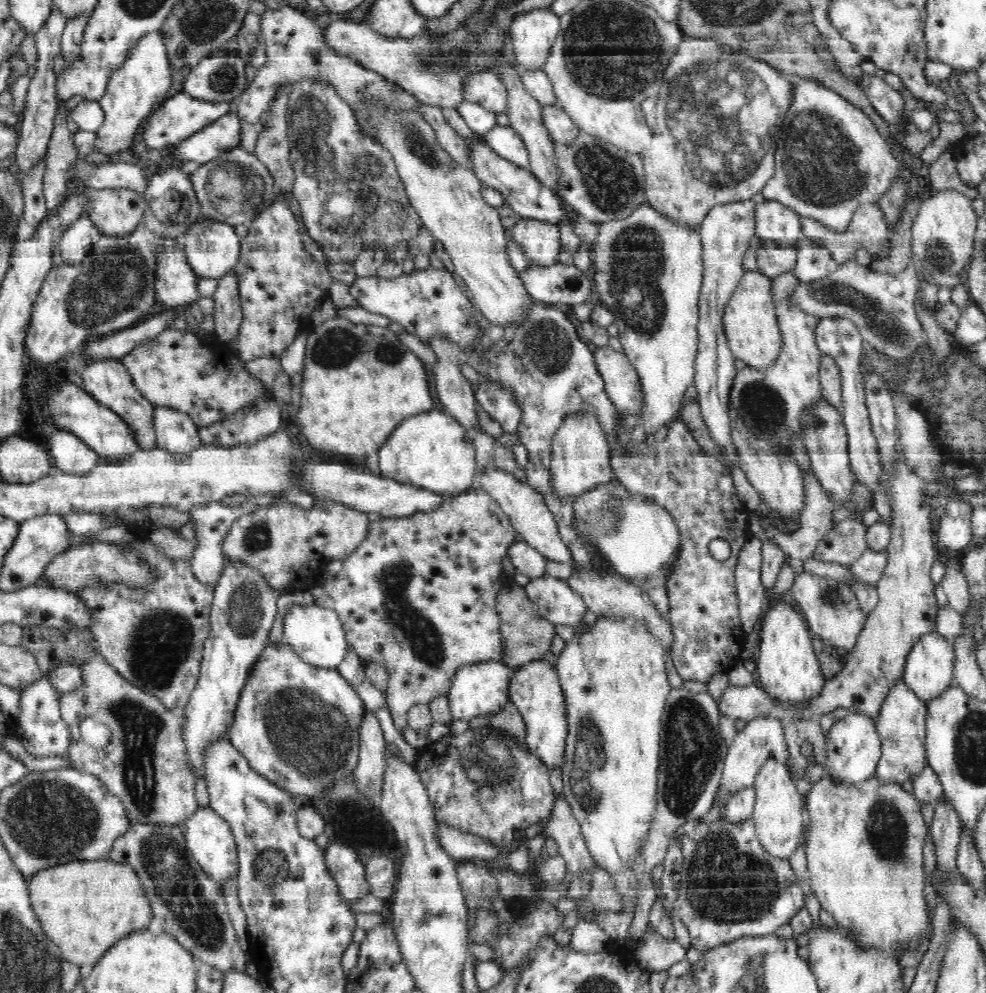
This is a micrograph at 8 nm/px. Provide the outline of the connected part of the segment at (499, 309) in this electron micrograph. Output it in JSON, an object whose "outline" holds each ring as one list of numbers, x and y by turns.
{"outline":[[375,108,371,116,374,124,374,140,392,156,400,179,405,186,410,204,416,209,428,232,439,240,448,252,455,266,457,275,463,278,467,290,477,310,486,316,494,325,509,327,518,324,526,316,531,304,535,301,527,294,520,271,516,270,506,254,506,230,500,221,496,208,487,206,481,195,483,185,480,178,471,169,455,162,448,152,438,144,434,130,427,124,419,112,387,112,385,108]]}

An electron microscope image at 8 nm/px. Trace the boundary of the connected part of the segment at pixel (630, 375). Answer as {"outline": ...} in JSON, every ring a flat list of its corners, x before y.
{"outline":[[610,345,594,348,595,363,604,381,604,388,607,394,607,398,615,404,615,408,620,414,626,412,631,415,634,412,638,412,642,408,642,391,640,380,637,372,634,370,633,364,630,364,630,360,624,354,624,352,617,352,612,349]]}

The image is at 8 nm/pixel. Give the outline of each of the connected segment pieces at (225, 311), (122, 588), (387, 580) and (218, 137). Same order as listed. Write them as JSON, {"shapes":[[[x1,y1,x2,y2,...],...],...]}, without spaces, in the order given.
{"shapes":[[[236,270,222,276,222,279,217,279,218,286,213,296,215,300,214,337,224,343,233,341,237,337,243,321,239,286,235,274]],[[137,528,132,540,122,540,121,548,131,548,139,558,145,560,146,567,154,573,154,582,146,588,138,585,109,584,104,588,82,588,76,593,78,599,90,609,92,624,87,634,95,643,97,652,105,662,114,667,128,682,158,697,166,708,184,708,197,688,198,676,205,644,210,636,210,614,215,586,203,584,193,572,190,559,178,559,166,555,158,544,149,540,149,529]],[[471,488,458,495,450,495,445,500,441,508,433,512,418,512,413,516,402,516,400,519,386,519,381,515,369,514,369,529,364,541,354,549,343,561,340,572,329,578,329,581,320,581,314,584,311,589,315,604,318,607,330,609,338,615,342,623,343,631,346,634,348,651,354,651,356,657,362,663,380,662,384,665,389,674,389,683,385,690,386,706,394,720,394,727,398,730,409,727,408,712,410,708,417,704,426,704,434,700,438,695,446,695,450,688,451,680,455,672,462,666,476,661,502,661,503,662,503,640,502,633,499,632,500,620,495,612,496,595,502,590,500,584,500,572,502,572,502,558,507,558,508,546,515,542,516,529,510,523,510,517,500,508,500,505,485,494,481,488]],[[231,112,230,115,220,118,210,128,204,128,182,144,168,151,174,159,182,159,181,162,192,162,190,170,197,170,199,167,220,158,222,152,228,152,232,148,238,148,242,142,242,126,239,117]]]}

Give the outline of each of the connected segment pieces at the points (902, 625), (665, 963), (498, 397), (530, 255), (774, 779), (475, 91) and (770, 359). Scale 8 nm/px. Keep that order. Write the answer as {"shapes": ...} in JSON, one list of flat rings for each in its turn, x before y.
{"shapes":[[[898,468,894,480,889,482,889,502,892,502,892,540,887,546,885,574,878,582,879,602,868,616,858,636,856,646,848,652,838,674,825,680,818,699,802,704,802,708,787,708,771,700,771,696,757,683,747,686,728,685,717,700,721,715,745,721,760,716,778,718,784,726,784,737,789,748,789,758,802,761,808,746,813,764,825,765,826,739,821,731,821,718,838,708,846,708,856,714,864,714,876,722,886,692,903,678,903,666,914,644,926,634,936,633,938,605,931,568,936,561,936,547,932,542,930,502,936,494,938,482,922,479,912,468]],[[653,931,644,944,636,946,636,957,638,964,647,971,667,970,676,964,682,962,687,949,675,939,666,939,656,931]],[[482,380,482,385,474,390,474,396,479,406,501,424,505,434,517,432,521,410,509,391,502,391,501,386,490,385,486,380]],[[521,218,510,230,513,242,519,245,532,265,552,266,559,262,561,234,558,225]],[[768,759,758,771,753,787,755,788,755,805,752,819,760,844,771,856,788,862,794,850,798,848,802,836,802,798,792,781,786,763]],[[484,70,468,73,462,80,461,90,466,103,481,104,486,111,496,115,507,110,508,92,494,72]],[[757,270,746,271,723,308,722,324,723,334,736,358,755,369,770,366,777,359,782,346,774,301,771,298,771,278]]]}

